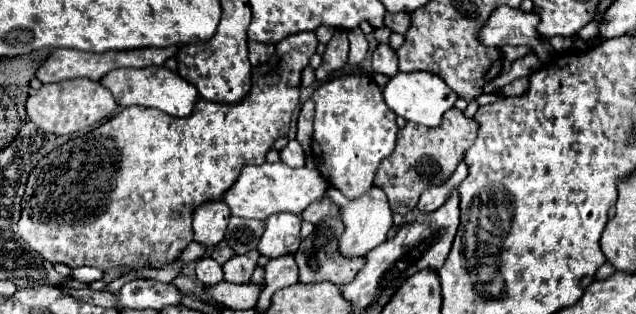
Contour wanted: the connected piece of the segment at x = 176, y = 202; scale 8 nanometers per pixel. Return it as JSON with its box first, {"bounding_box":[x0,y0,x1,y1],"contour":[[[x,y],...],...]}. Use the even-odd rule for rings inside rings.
{"bounding_box":[18,32,318,268],"contour":[[[298,32],[280,40],[274,56],[252,68],[252,90],[236,104],[198,100],[188,118],[168,116],[152,108],[130,106],[92,132],[68,140],[44,156],[30,174],[26,194],[22,198],[18,234],[48,262],[60,262],[70,268],[160,268],[174,262],[176,256],[192,242],[194,210],[208,200],[220,200],[234,180],[238,180],[242,172],[240,168],[248,164],[264,164],[266,152],[272,144],[280,136],[288,134],[292,112],[300,102],[302,70],[316,54],[316,46],[318,40],[314,32]]]}

